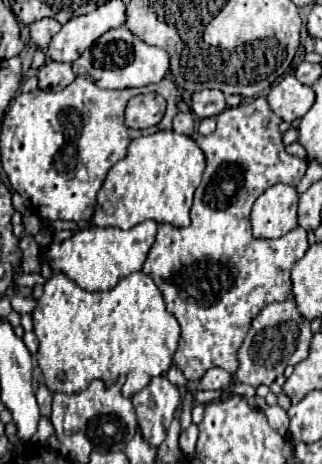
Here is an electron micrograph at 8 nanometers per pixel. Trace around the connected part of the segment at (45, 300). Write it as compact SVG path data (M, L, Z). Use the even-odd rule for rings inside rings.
M63 272L53 274L45 286L43 294L37 300L33 310L35 334L39 338L37 364L45 376L45 384L51 392L67 392L75 394L89 386L91 380L99 378L105 384L115 384L119 376L127 376L125 396L133 396L141 388L149 384L153 376L165 374L171 368L171 358L177 350L179 342L179 322L173 314L165 310L163 296L155 282L145 272L133 272L123 278L113 290L107 292L87 292L79 288L73 280L69 280Z

